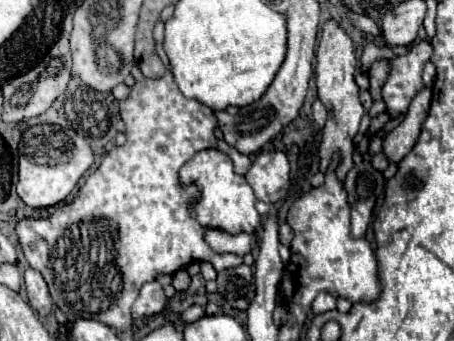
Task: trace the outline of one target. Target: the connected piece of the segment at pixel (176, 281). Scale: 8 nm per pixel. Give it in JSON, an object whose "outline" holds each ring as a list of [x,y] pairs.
{"outline":[[[178,271],[174,277],[172,277],[172,285],[176,291],[186,291],[188,285],[190,285],[190,273],[188,271]]]}

